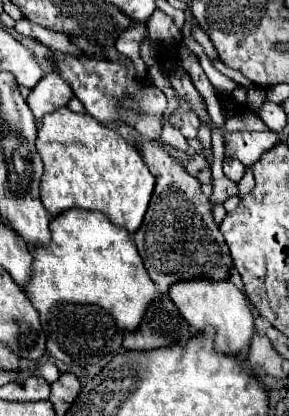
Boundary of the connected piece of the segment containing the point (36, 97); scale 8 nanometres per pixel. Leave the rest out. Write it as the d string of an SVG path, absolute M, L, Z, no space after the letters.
M49 72L31 90L31 94L27 96L27 104L35 118L41 120L45 114L55 112L61 106L67 106L71 96L73 96L71 86L57 72Z

